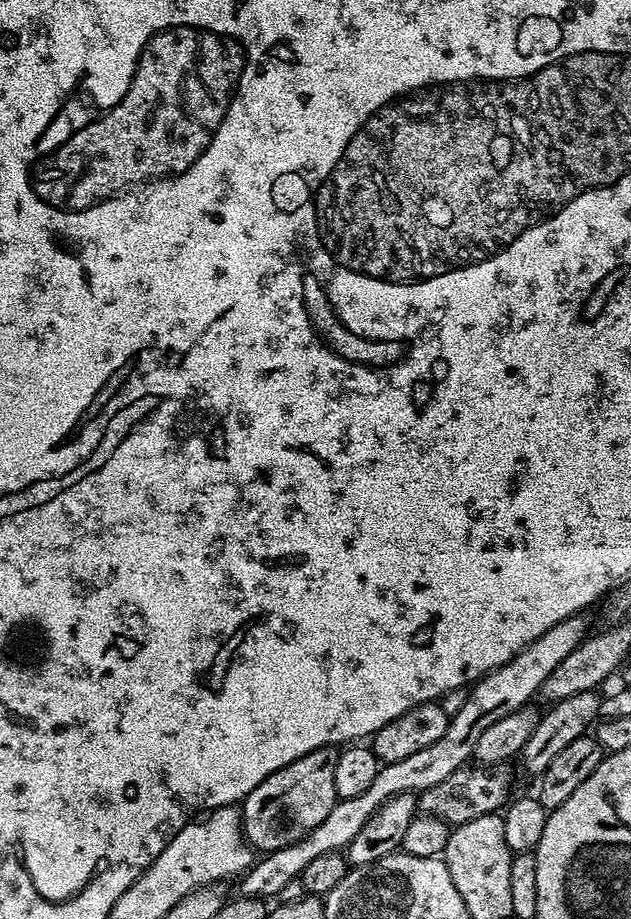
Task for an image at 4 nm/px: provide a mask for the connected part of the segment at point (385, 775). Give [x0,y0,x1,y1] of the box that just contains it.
[237,764,399,898]

